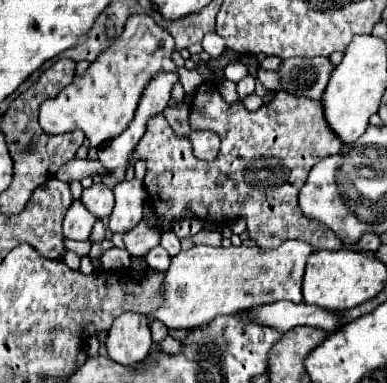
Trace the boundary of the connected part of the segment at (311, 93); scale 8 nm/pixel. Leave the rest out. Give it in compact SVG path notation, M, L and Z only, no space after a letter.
M290 57L284 59L278 67L280 77L280 91L292 93L292 95L304 95L308 99L320 99L328 79L334 71L334 65L328 57Z

